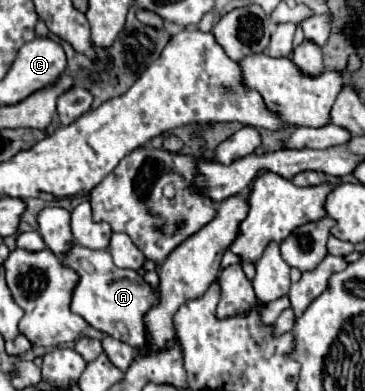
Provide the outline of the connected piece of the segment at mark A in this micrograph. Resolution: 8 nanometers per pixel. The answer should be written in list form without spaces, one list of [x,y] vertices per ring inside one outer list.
[[[74,246],[62,260],[66,266],[78,272],[80,282],[72,296],[72,312],[80,314],[96,330],[110,334],[130,344],[138,354],[148,348],[148,334],[144,316],[158,304],[158,290],[152,288],[140,272],[116,268],[108,250],[90,250]]]

